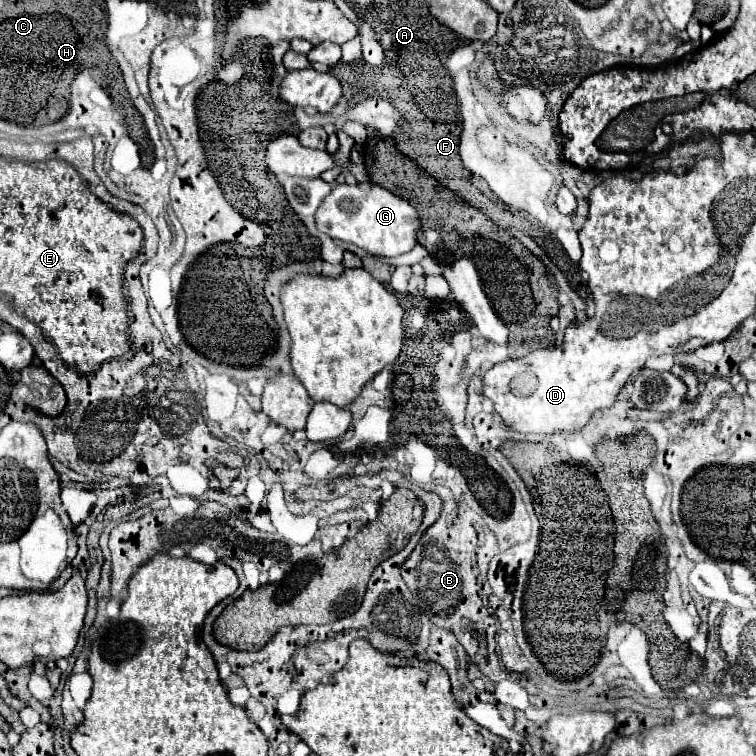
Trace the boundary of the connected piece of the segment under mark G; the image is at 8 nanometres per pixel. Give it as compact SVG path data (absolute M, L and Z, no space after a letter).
M365 181L354 186L334 186L316 210L316 228L334 240L356 244L372 256L394 258L410 252L418 244L416 234L420 230L420 218L410 202Z

